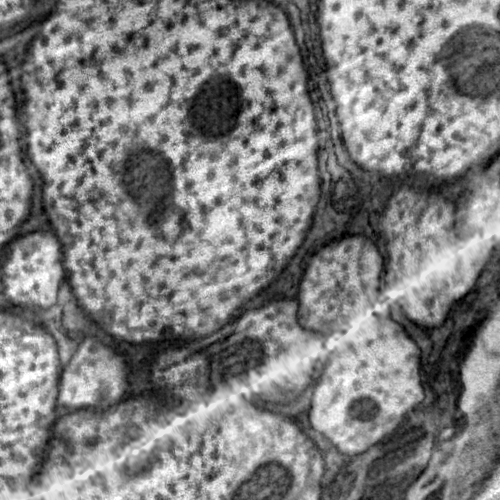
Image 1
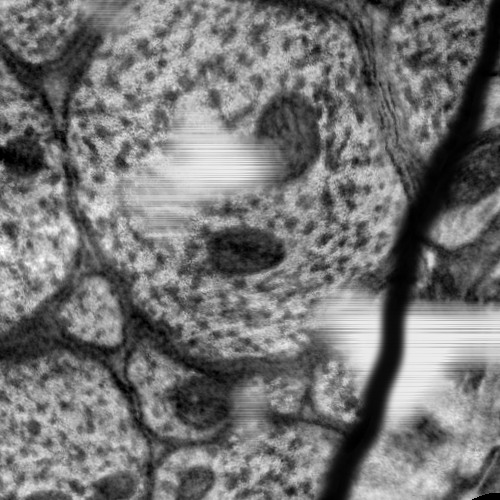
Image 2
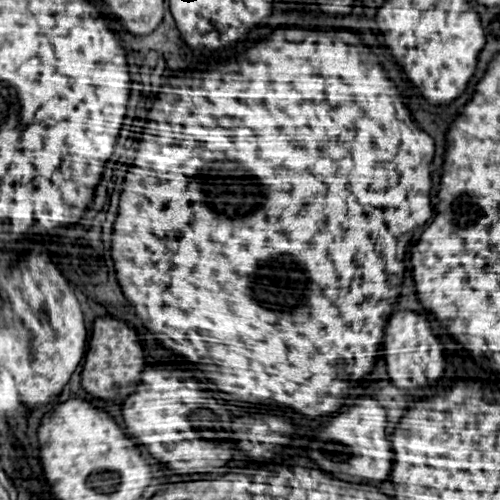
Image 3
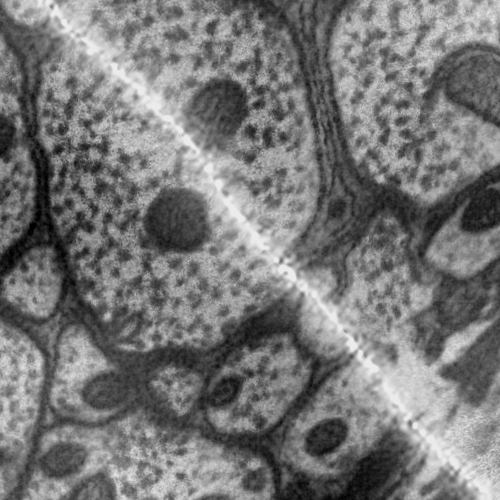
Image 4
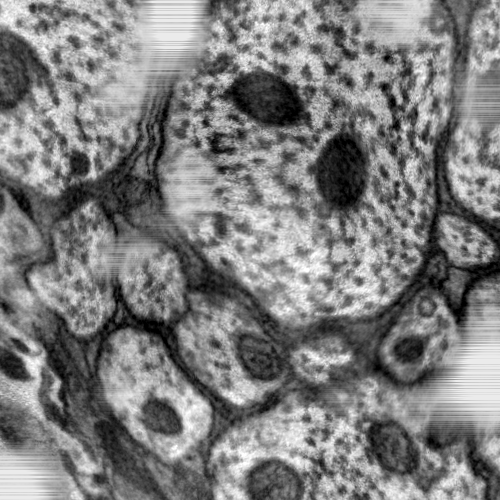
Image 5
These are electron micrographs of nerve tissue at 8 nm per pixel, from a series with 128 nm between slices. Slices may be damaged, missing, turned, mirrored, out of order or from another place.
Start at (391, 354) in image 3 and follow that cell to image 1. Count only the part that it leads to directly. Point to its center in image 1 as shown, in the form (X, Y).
(34, 271)

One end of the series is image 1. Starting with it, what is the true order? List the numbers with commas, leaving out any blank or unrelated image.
1, 5, 3, 4, 2

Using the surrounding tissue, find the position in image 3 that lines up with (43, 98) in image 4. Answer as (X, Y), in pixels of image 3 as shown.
(420, 177)

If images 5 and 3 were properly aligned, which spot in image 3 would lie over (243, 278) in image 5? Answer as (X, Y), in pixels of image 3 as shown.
(195, 348)

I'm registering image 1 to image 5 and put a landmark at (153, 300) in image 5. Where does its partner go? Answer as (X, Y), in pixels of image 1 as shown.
(339, 314)

